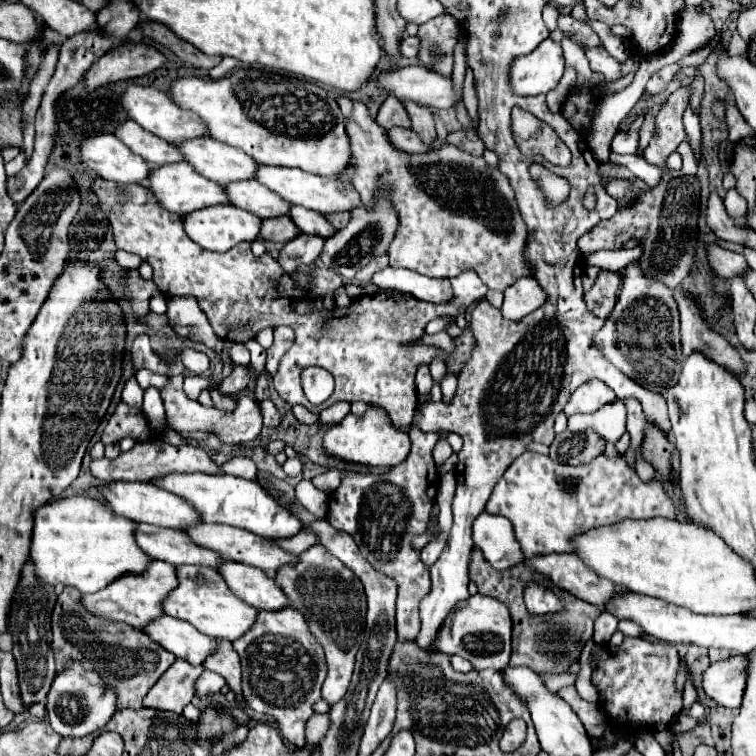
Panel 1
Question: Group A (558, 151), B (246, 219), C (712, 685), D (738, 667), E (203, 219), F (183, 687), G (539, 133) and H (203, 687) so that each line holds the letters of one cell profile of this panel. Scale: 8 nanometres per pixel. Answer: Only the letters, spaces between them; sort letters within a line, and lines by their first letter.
A G
B E
C D
F
H

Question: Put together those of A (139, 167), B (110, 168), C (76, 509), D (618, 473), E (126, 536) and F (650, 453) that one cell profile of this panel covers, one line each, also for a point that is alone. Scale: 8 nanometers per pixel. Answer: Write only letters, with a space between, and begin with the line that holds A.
A B
C E
D
F

